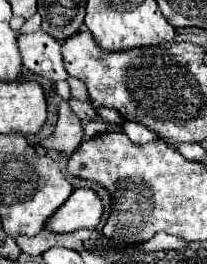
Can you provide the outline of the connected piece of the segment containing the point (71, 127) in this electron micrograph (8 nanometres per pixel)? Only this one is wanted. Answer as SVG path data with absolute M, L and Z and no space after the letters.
M61 100L59 104L59 120L55 126L55 132L51 138L43 142L43 146L53 148L65 156L71 156L79 144L83 142L83 126L81 120L75 116L75 112L69 106L69 100Z

